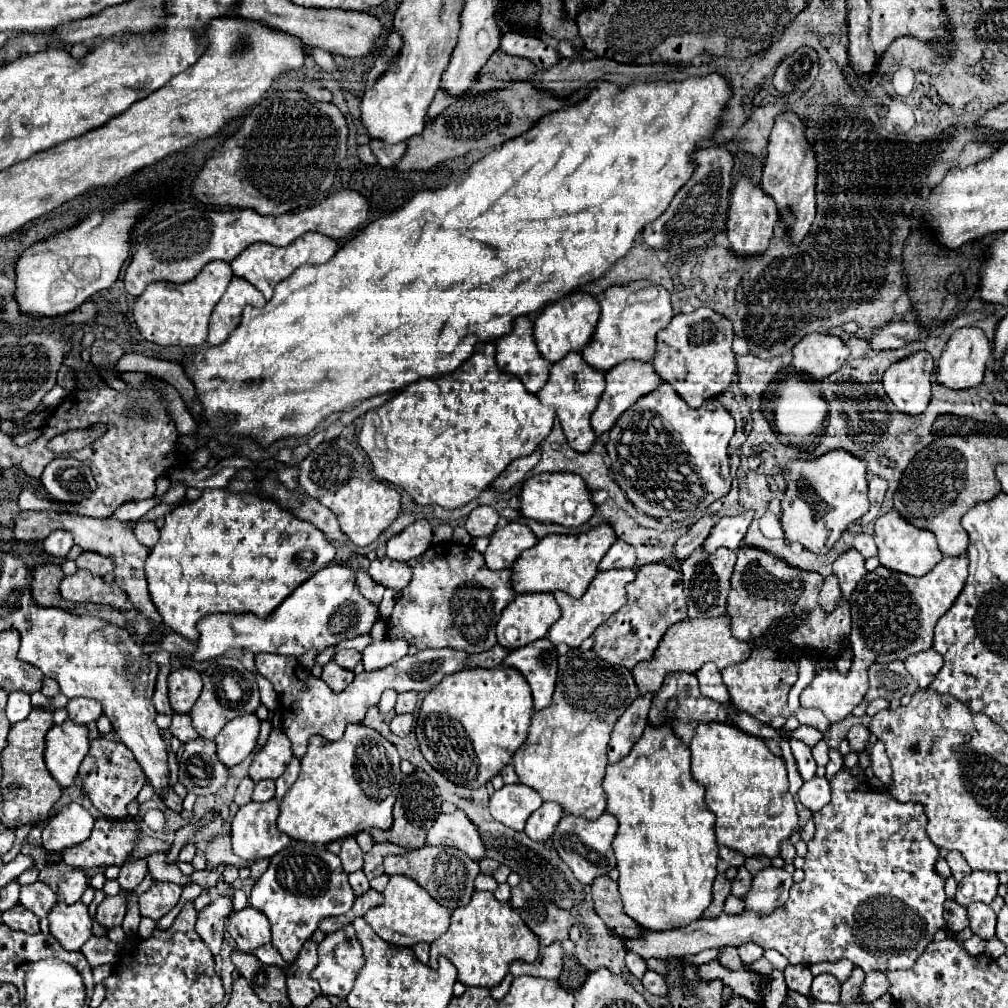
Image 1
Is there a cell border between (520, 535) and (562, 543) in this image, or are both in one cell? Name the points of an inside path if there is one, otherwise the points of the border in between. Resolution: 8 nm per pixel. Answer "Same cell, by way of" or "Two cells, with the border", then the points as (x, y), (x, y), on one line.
Two cells, with the border (511, 569), (517, 558), (525, 550), (535, 546), (538, 539)

